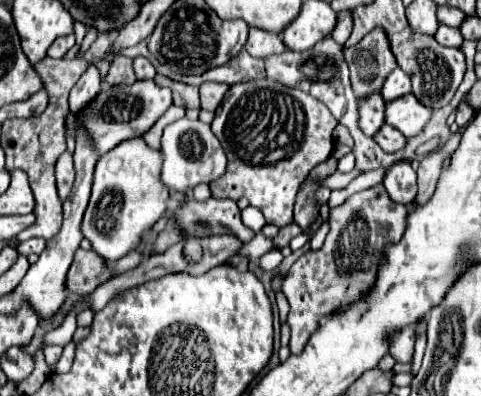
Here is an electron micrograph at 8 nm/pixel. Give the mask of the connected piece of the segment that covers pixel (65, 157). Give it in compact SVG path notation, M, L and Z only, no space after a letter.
M64 151L58 157L56 183L58 183L60 199L66 199L70 195L70 189L72 189L72 183L74 183L74 163L72 163L72 155L68 151Z

